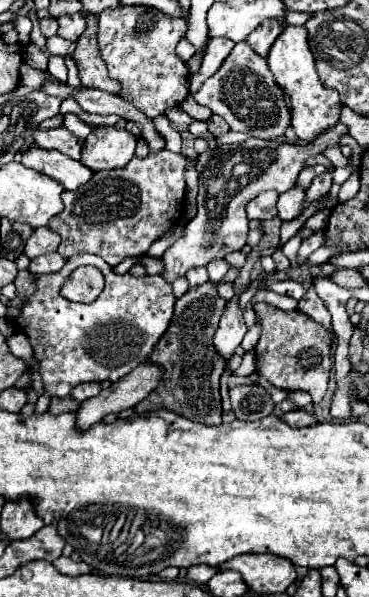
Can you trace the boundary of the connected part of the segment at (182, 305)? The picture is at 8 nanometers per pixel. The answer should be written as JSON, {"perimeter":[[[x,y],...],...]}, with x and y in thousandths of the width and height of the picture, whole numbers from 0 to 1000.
{"perimeter":[[[553,472],[547,479],[515,482],[493,499],[477,503],[461,549],[434,570],[434,576],[423,576],[423,586],[407,596],[417,610],[434,610],[450,620],[444,633],[434,647],[363,683],[374,693],[450,683],[526,707],[547,707],[569,714],[602,707],[591,637],[596,626],[607,623],[612,603],[585,590],[575,576],[575,563],[591,549],[591,536],[612,509],[618,503],[591,496],[591,486],[575,472]]]}

